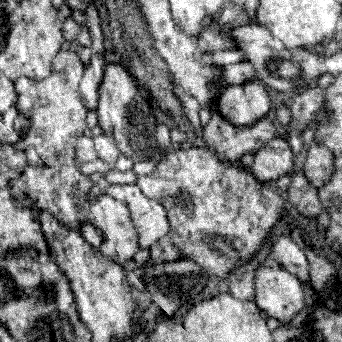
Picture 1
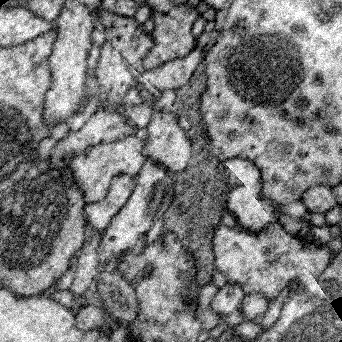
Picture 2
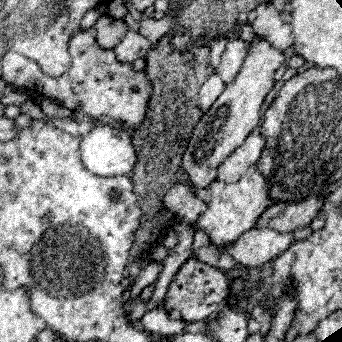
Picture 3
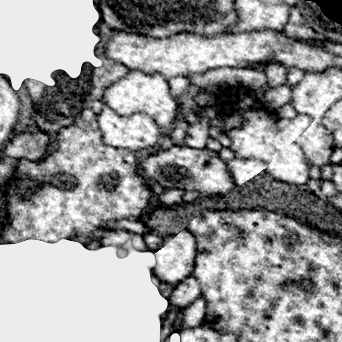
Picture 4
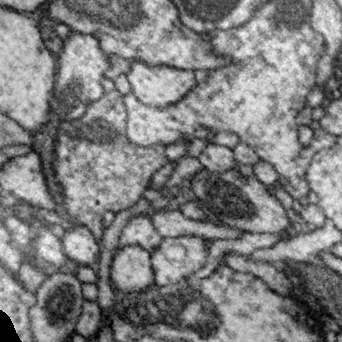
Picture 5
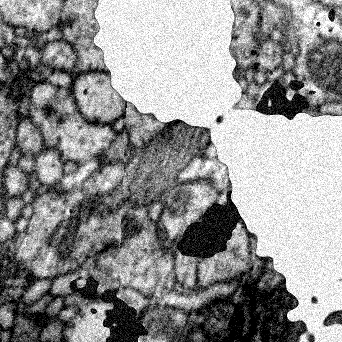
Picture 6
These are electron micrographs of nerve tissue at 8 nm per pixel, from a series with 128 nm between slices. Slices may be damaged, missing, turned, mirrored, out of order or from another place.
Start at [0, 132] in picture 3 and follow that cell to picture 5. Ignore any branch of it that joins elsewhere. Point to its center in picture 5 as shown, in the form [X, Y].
[175, 257]

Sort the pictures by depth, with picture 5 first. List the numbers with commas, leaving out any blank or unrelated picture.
5, 1, 4, 6, 2, 3

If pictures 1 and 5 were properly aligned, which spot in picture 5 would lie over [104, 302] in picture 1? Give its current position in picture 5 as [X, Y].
[166, 29]

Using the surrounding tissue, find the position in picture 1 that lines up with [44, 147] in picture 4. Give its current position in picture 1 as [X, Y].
[203, 269]

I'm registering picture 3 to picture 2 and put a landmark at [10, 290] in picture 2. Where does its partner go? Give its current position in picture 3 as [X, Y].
[341, 65]

